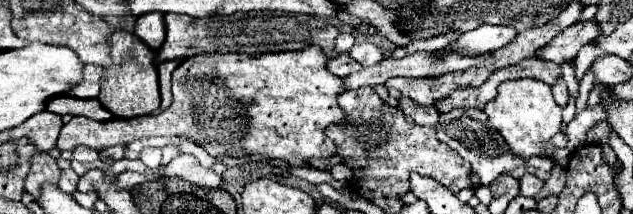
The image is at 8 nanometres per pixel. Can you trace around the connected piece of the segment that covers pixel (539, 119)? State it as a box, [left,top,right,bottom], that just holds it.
[484,80,562,158]

